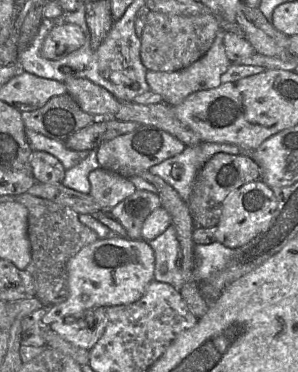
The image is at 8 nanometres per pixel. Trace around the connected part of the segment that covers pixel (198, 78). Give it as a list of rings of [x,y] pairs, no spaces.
[[[220,29],[206,54],[184,69],[170,72],[147,70],[146,82],[149,86],[149,90],[159,94],[164,103],[175,106],[180,104],[187,96],[194,92],[220,86],[222,84],[221,76],[232,65],[232,62],[228,59],[225,52],[223,43],[224,34],[225,32]]]

